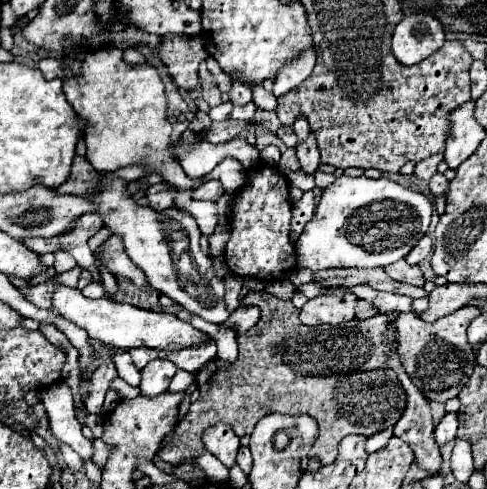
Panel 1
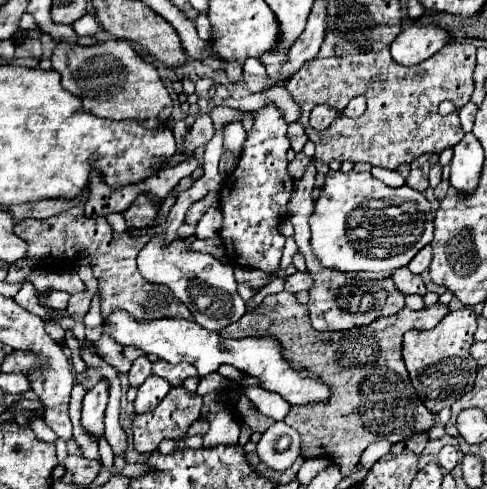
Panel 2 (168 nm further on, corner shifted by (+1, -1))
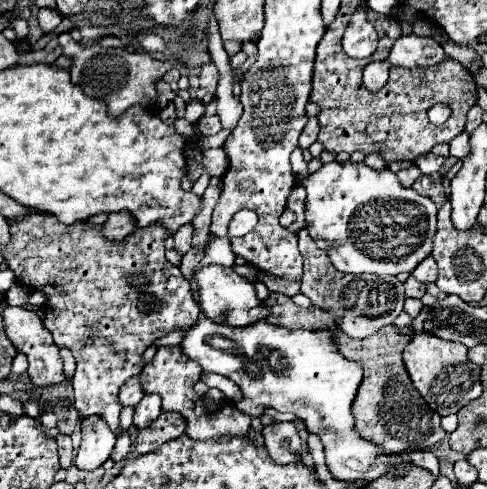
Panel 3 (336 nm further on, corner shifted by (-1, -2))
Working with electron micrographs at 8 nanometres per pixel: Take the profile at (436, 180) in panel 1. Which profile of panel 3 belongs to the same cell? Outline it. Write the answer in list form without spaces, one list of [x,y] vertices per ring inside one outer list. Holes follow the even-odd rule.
[[[426,154],[426,156],[420,156],[414,164],[422,170],[422,174],[436,174],[436,172],[440,172],[440,168],[444,166],[444,162],[446,162],[448,158],[444,158],[444,156],[436,156],[436,154]]]

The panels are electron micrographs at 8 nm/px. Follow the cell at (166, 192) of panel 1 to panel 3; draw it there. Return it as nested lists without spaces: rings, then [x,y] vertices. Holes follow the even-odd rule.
[[[114,212],[108,216],[108,220],[104,224],[104,236],[108,240],[124,240],[134,230],[136,230],[134,218],[130,216],[130,212]]]

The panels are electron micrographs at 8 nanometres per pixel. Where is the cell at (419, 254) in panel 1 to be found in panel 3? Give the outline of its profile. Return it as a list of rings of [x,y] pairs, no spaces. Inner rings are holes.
[[[428,256],[426,260],[422,260],[422,264],[418,264],[418,268],[412,272],[412,276],[420,282],[434,282],[436,280],[436,260],[432,256]]]

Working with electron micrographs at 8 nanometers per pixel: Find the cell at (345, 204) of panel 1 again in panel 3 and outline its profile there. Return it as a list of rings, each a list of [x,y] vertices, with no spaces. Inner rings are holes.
[[[330,162],[300,180],[306,188],[308,232],[332,260],[334,268],[350,274],[412,272],[432,252],[438,206],[404,188],[388,168],[372,170],[364,162]]]

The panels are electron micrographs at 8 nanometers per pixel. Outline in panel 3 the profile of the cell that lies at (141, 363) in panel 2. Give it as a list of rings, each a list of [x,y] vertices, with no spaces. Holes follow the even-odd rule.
[[[140,376],[126,380],[126,384],[122,384],[120,394],[118,394],[122,406],[136,406],[142,400],[142,396],[144,396],[144,392],[142,392],[142,384],[140,384]]]

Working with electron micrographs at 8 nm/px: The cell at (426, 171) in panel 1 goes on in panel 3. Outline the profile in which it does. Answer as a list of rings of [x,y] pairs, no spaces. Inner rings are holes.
[[[420,176],[414,186],[412,186],[418,194],[424,194],[424,196],[430,196],[438,206],[442,206],[446,202],[444,198],[444,192],[442,192],[442,184],[440,184],[440,176]]]

